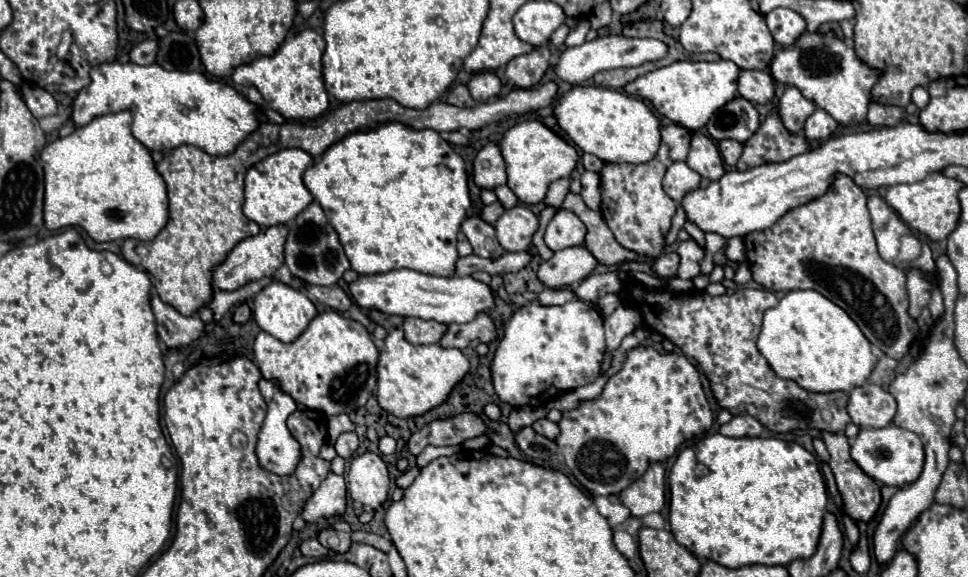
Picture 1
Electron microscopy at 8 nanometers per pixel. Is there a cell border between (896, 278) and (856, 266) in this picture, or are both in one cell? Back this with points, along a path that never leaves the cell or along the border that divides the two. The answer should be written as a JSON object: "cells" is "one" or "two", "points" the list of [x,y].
{"cells":"one","points":[[891,273]]}

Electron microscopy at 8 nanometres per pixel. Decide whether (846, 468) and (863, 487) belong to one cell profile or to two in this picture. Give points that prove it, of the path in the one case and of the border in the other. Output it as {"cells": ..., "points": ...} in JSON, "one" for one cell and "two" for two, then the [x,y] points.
{"cells":"one","points":[[854,473]]}

